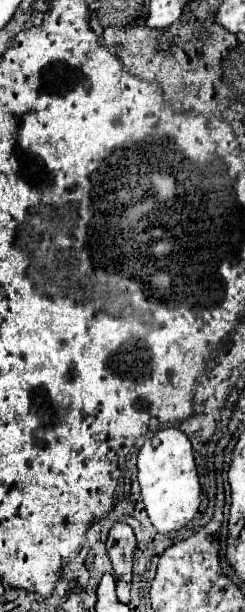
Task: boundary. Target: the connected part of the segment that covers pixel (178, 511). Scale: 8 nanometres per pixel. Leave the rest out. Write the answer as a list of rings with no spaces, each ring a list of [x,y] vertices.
[[[167,427],[155,433],[139,451],[137,461],[141,499],[145,503],[145,511],[159,533],[169,533],[185,527],[199,509],[199,477],[191,451],[191,441],[179,429]]]

